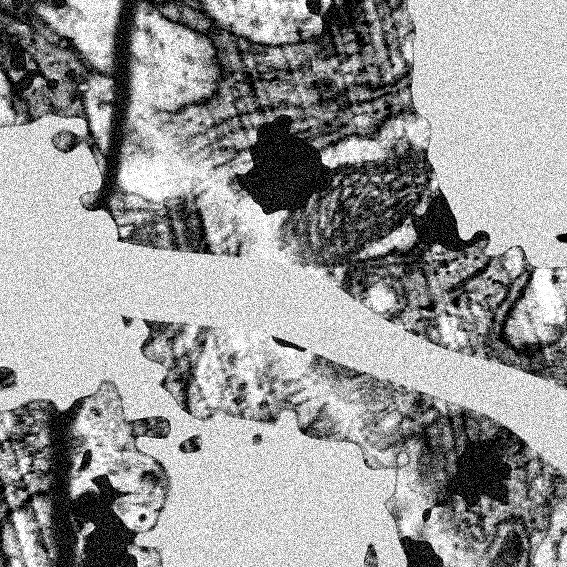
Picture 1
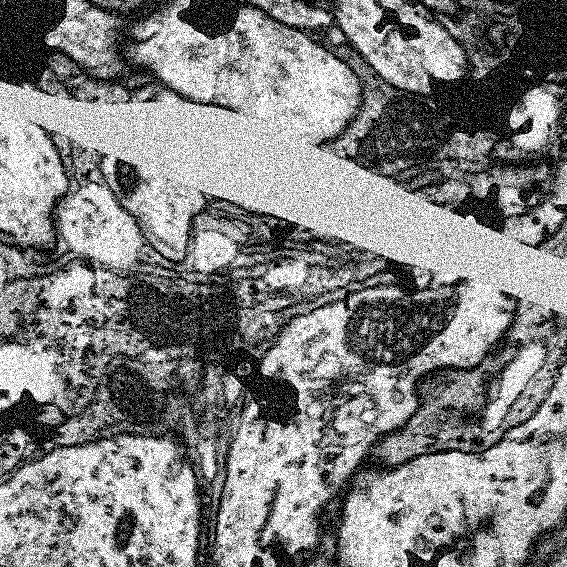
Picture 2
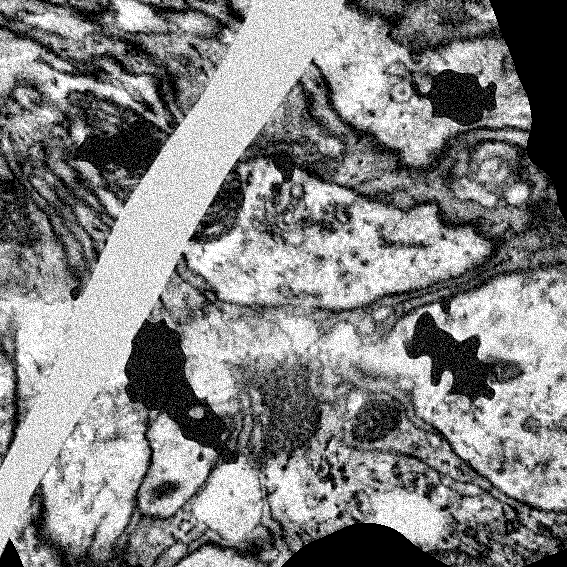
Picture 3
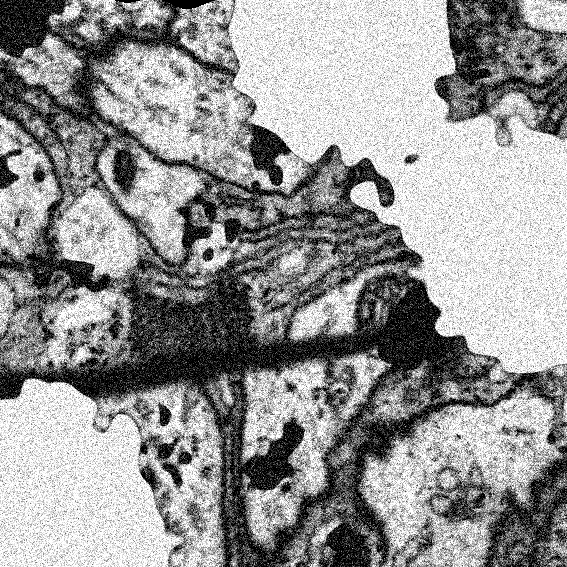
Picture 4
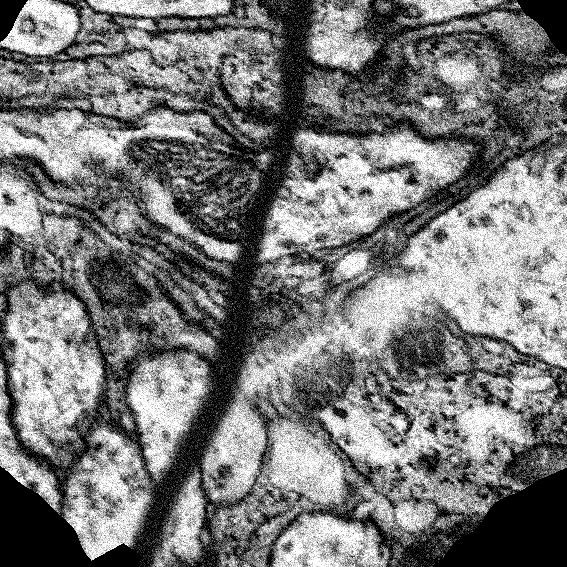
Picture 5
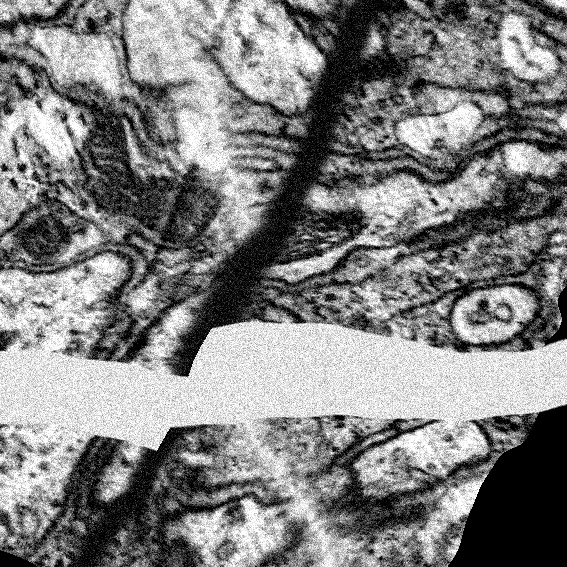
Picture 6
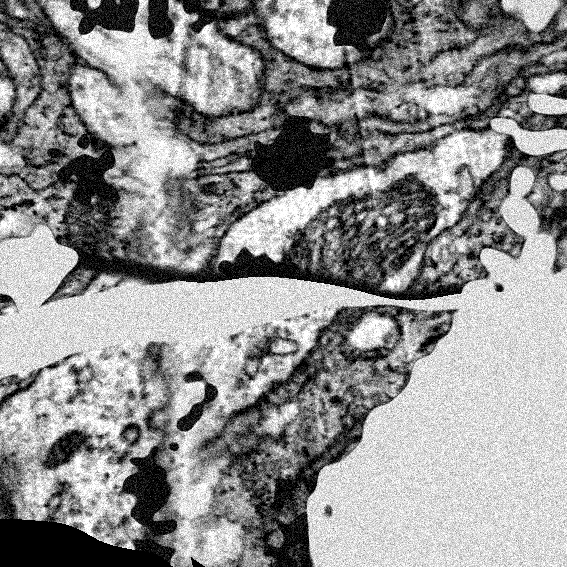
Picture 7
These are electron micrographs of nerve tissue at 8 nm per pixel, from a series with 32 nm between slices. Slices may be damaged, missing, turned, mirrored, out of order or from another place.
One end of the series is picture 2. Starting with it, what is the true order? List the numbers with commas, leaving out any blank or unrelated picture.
2, 4, 3, 5, 6, 1, 7

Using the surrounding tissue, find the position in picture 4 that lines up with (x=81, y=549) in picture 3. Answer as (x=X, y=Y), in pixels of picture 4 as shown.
(x=89, y=64)

